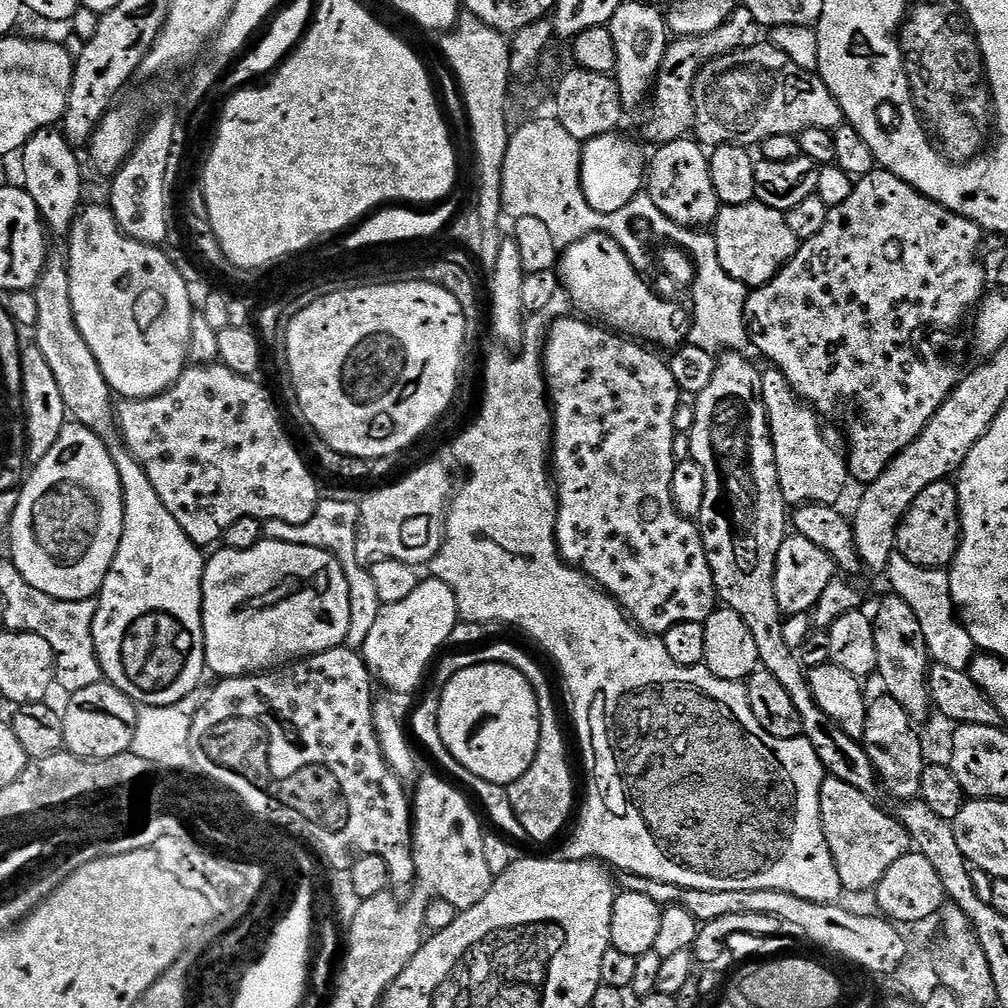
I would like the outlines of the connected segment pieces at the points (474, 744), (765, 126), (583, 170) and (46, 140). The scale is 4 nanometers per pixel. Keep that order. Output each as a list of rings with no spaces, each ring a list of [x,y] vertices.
[[[471,664],[469,668],[456,669],[455,674],[439,689],[439,693],[440,709],[436,715],[436,729],[440,732],[440,741],[446,746],[446,750],[450,754],[454,754],[454,758],[458,758],[458,762],[462,762],[462,766],[466,766],[466,770],[470,770],[470,774],[478,774],[478,778],[486,778],[486,782],[491,784],[507,786],[513,784],[518,778],[522,778],[522,774],[526,774],[526,770],[530,770],[530,766],[534,762],[534,754],[538,750],[540,711],[538,710],[538,702],[536,701],[534,690],[530,686],[528,679],[521,672],[505,664]]]
[[[771,42],[739,48],[729,56],[709,60],[697,74],[690,95],[696,110],[691,131],[695,139],[709,149],[723,144],[756,146],[774,134],[799,137],[800,133],[808,128],[835,130],[837,126],[845,123],[844,112],[838,106],[834,94],[830,94],[826,82],[822,82],[816,72],[807,72],[802,70],[802,66],[790,62],[790,58],[786,58],[786,54],[782,54],[782,50],[775,48]]]
[[[608,132],[587,141],[580,154],[580,189],[585,192],[586,202],[602,214],[614,214],[635,196],[641,195],[646,184],[646,152],[632,140]]]
[[[54,128],[39,131],[20,151],[24,176],[22,186],[38,206],[45,225],[60,238],[71,232],[72,223],[82,206],[82,170],[77,156],[77,151],[63,133]]]

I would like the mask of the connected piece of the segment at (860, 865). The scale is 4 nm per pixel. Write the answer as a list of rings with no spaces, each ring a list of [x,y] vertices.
[[[828,776],[820,786],[820,817],[838,870],[840,887],[845,893],[868,892],[875,889],[876,883],[913,847],[908,831],[900,825],[895,815],[883,812],[866,792],[859,792],[854,786]]]

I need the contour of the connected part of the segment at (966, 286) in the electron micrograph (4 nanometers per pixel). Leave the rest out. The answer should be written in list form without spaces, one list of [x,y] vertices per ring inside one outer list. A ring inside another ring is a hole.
[[[874,170],[870,174],[859,177],[855,181],[850,198],[838,206],[828,209],[828,221],[814,238],[803,241],[797,247],[794,258],[790,258],[780,273],[769,284],[749,291],[744,301],[744,326],[748,330],[748,339],[751,347],[756,347],[768,359],[767,363],[778,369],[786,378],[786,382],[796,391],[797,396],[805,404],[816,409],[821,417],[844,416],[853,408],[854,411],[844,420],[844,428],[848,431],[848,448],[846,459],[848,462],[848,475],[860,486],[867,486],[878,479],[890,466],[890,462],[910,442],[922,434],[926,422],[934,418],[938,406],[946,402],[953,388],[960,383],[962,371],[948,357],[944,347],[948,344],[947,332],[952,332],[960,324],[964,315],[971,313],[979,301],[986,295],[984,289],[984,268],[976,259],[980,256],[980,243],[986,239],[986,233],[970,218],[962,218],[950,210],[946,210],[938,202],[926,198],[914,186],[902,182],[892,172]]]

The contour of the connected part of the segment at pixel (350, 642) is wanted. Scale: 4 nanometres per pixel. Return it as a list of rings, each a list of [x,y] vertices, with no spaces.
[[[321,499],[314,510],[314,516],[301,524],[266,520],[262,524],[262,532],[267,539],[278,542],[290,542],[302,546],[314,546],[338,558],[342,570],[346,574],[346,582],[350,586],[350,630],[346,641],[347,647],[361,649],[366,640],[366,634],[374,626],[374,618],[381,610],[380,599],[374,587],[371,571],[356,557],[356,531],[360,517],[359,503],[352,500]]]

